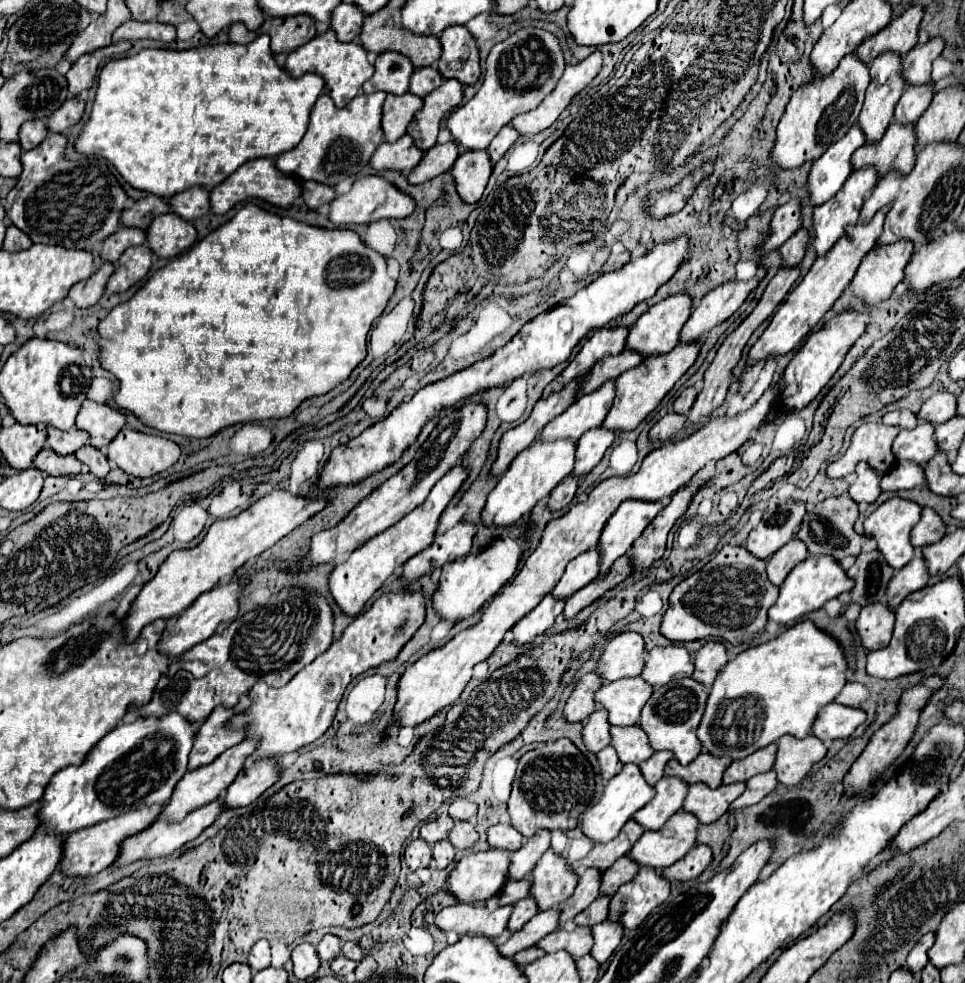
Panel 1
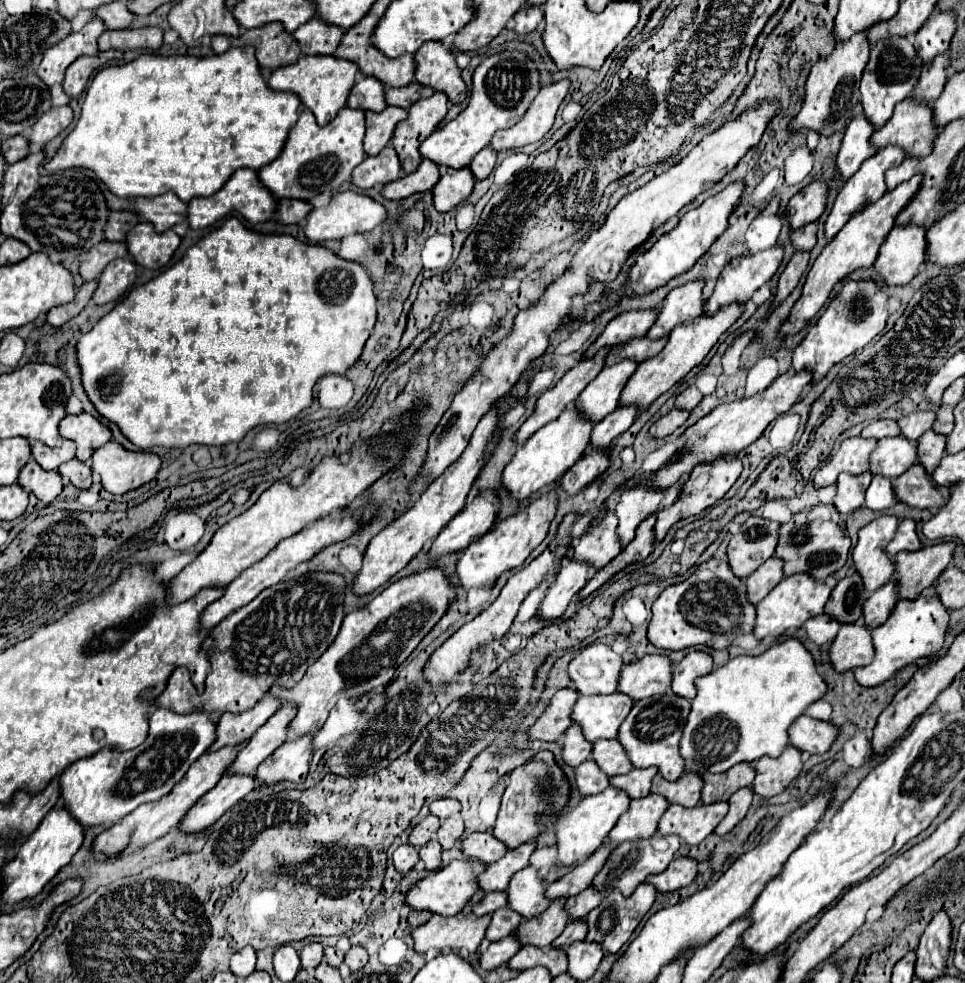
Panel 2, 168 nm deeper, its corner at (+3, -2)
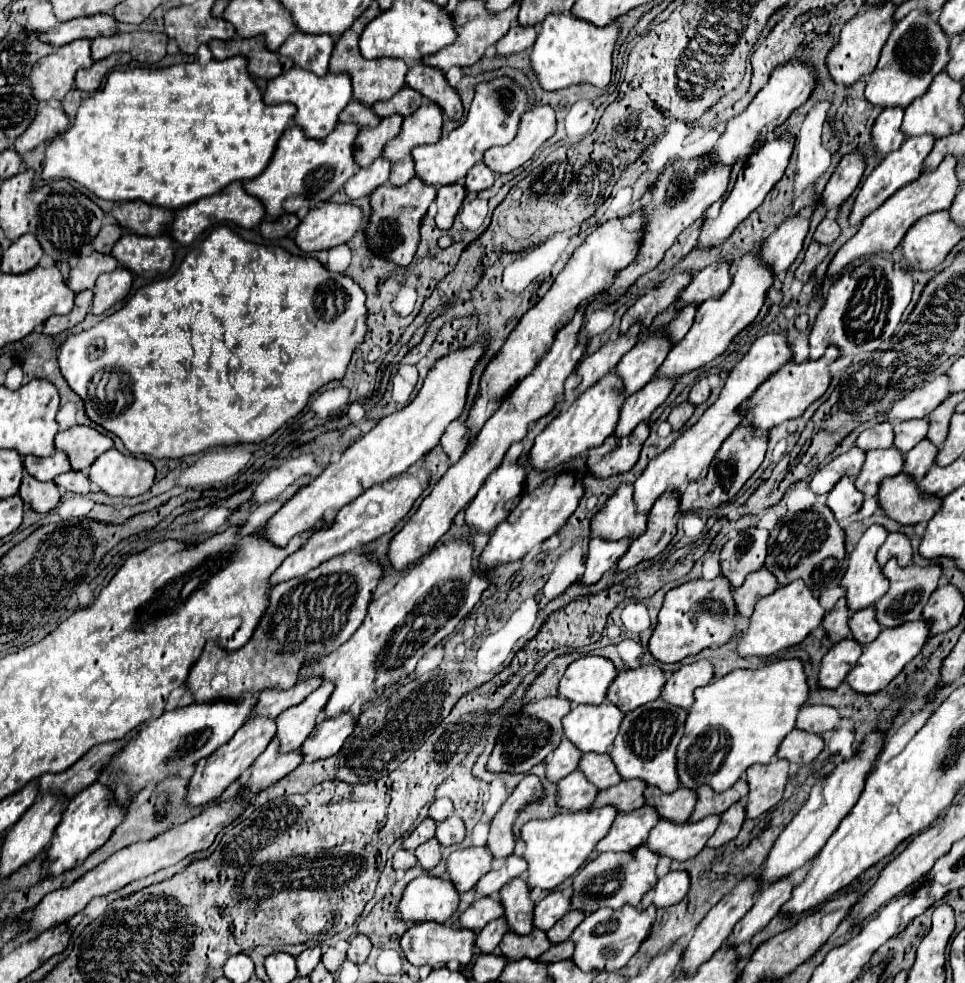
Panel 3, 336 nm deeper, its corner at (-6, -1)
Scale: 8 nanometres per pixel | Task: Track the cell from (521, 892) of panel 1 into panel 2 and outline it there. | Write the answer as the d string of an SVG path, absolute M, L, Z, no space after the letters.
M493 891L493 893L487 893L475 907L473 907L473 913L477 917L481 915L487 915L487 913L493 913L501 907L507 907L507 893L505 891Z

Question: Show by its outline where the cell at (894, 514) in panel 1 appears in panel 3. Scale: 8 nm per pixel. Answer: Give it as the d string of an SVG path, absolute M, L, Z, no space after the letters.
M870 526L848 556L842 588L846 590L848 608L852 612L872 606L888 590L888 580L880 574L880 566L876 566L876 550L886 536L888 532L882 526Z

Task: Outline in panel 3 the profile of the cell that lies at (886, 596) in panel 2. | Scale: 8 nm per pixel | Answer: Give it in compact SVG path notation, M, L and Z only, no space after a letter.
M872 606L868 610L860 610L860 612L852 614L852 618L848 620L848 626L850 626L850 636L860 644L868 644L880 634L880 626L876 626L876 622L874 622Z

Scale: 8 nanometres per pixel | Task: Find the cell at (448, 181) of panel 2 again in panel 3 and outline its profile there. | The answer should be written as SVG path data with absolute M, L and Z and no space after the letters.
M462 184L456 186L442 186L436 194L436 206L438 206L438 214L436 214L436 226L440 230L448 230L452 228L454 216L458 212L458 208L462 206L462 200L466 196L466 190Z

